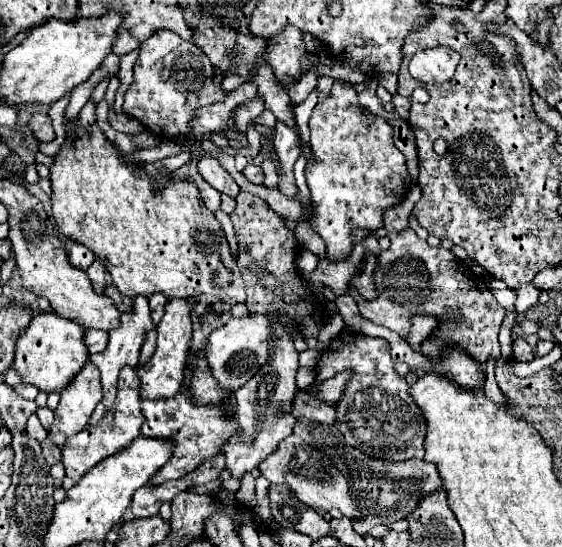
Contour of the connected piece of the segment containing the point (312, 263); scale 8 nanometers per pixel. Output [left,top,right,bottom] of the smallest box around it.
[296,249,318,275]

